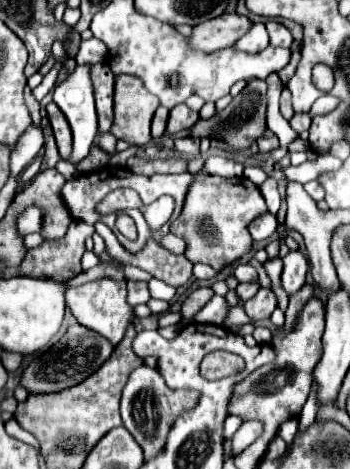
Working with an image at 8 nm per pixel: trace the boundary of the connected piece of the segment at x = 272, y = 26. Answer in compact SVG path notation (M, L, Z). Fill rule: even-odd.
M267 21L267 31L271 37L271 46L290 47L293 43L293 35L289 33L289 29L277 21Z

